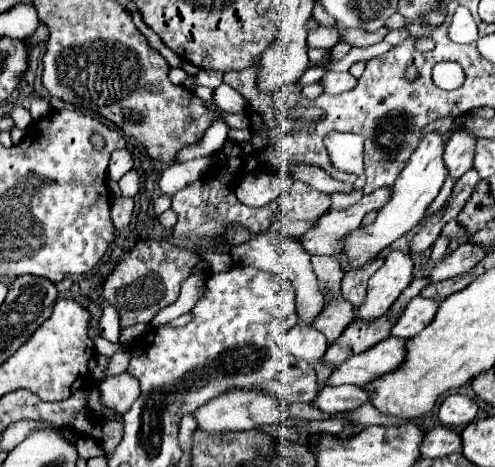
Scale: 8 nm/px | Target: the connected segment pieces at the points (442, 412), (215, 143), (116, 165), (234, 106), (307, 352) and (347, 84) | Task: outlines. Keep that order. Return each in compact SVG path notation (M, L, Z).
M448 394L438 410L438 418L444 426L456 428L456 426L466 426L474 420L478 412L478 406L472 398L462 396L462 394Z
M218 116L216 122L204 134L204 138L200 142L196 142L196 144L186 146L184 150L180 150L180 154L176 154L176 160L174 162L186 162L186 160L194 160L194 158L200 158L200 156L208 156L212 152L218 152L224 146L226 138L228 138L228 126Z
M114 150L110 158L110 166L108 166L108 176L118 182L132 166L134 166L134 160L128 150Z
M222 84L214 89L213 98L218 107L229 113L245 112L248 108L243 96L227 84Z
M298 322L294 328L290 328L286 332L284 348L300 360L314 362L314 360L320 360L326 354L328 342L326 342L324 334L320 334L314 326Z
M328 71L321 80L324 92L329 94L340 94L340 92L348 92L356 86L356 78L350 76L348 72Z

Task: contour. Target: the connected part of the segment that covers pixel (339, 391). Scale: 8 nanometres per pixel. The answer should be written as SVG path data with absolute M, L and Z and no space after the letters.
M324 386L320 394L314 398L312 406L326 412L338 414L356 410L360 404L368 402L368 394L360 386Z

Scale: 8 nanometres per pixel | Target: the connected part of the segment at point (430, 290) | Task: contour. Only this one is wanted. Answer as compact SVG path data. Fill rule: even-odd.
M468 270L468 272L462 274L462 276L456 276L450 278L450 280L442 280L442 282L432 284L432 286L426 286L426 288L420 292L420 296L441 302L450 296L450 294L460 291L462 288L466 288L466 286L470 284L470 280L474 280L474 278L478 276L478 272L474 272L474 274L470 274L470 272L472 272L472 270Z

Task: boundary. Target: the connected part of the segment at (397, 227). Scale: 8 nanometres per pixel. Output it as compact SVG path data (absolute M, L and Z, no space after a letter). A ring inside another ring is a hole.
M428 134L418 144L412 158L408 158L408 166L404 166L404 170L400 172L400 178L396 178L396 182L392 184L390 198L378 210L376 220L368 226L360 226L352 234L348 234L348 238L344 238L342 254L346 254L348 262L350 262L350 270L356 270L356 268L364 266L366 262L374 260L384 248L392 246L398 238L402 238L414 226L420 224L426 208L434 202L434 198L438 196L438 192L448 176L448 170L442 162L442 154L444 154L444 144L442 144L440 134Z

